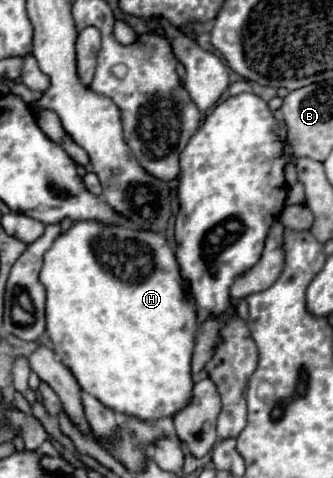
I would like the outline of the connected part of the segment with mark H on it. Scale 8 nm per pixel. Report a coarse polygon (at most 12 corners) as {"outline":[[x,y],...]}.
{"outline":[[77,221],[47,335],[115,413],[193,395],[197,307],[163,235]]}

